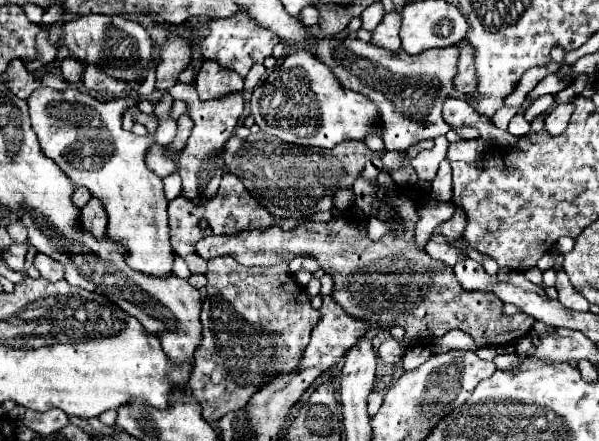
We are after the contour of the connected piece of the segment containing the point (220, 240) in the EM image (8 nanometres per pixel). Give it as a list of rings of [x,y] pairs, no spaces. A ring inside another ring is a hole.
[[[395,191],[395,193],[387,193],[391,197],[393,207],[397,209],[397,213],[401,215],[401,219],[409,225],[407,233],[401,239],[395,239],[393,233],[381,237],[379,241],[369,241],[365,237],[365,231],[357,231],[353,227],[353,223],[349,221],[349,217],[337,217],[331,219],[327,223],[317,223],[311,219],[305,219],[299,227],[293,229],[281,229],[277,225],[261,229],[261,231],[235,231],[231,235],[211,235],[205,237],[197,243],[197,255],[203,259],[215,259],[221,255],[231,255],[235,257],[241,265],[275,265],[279,263],[279,259],[287,259],[287,257],[297,257],[297,255],[313,255],[319,259],[319,265],[325,273],[333,275],[333,299],[337,303],[341,303],[341,307],[345,307],[347,313],[351,313],[353,317],[361,317],[367,319],[371,323],[381,323],[385,329],[393,327],[393,325],[401,325],[405,327],[405,345],[407,343],[415,343],[415,345],[425,345],[425,341],[433,339],[433,337],[441,337],[451,329],[461,329],[467,335],[471,335],[477,343],[477,347],[499,347],[505,343],[515,343],[517,339],[521,339],[523,335],[531,333],[531,327],[535,323],[535,319],[531,319],[531,315],[527,313],[515,313],[515,315],[503,315],[501,313],[501,299],[495,299],[493,293],[487,291],[467,291],[459,285],[459,281],[455,279],[455,273],[451,267],[447,267],[441,261],[433,261],[425,251],[417,249],[415,241],[413,241],[413,225],[417,221],[417,195],[413,191]],[[329,233],[335,235],[335,239],[329,237]]]

